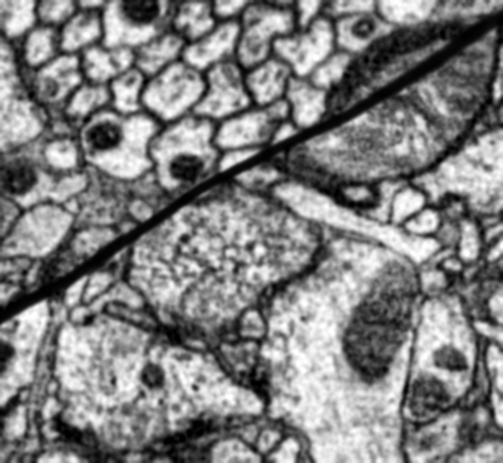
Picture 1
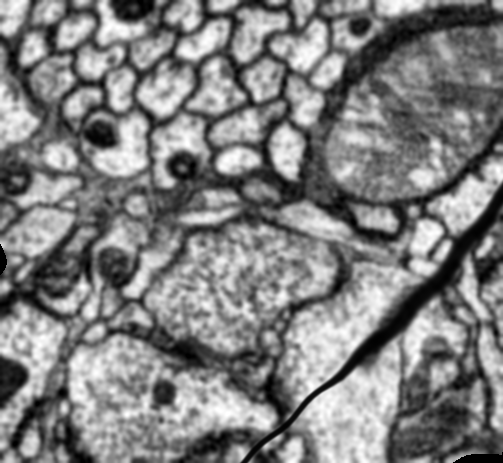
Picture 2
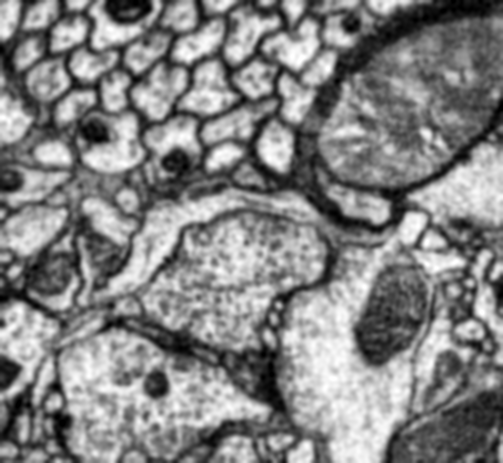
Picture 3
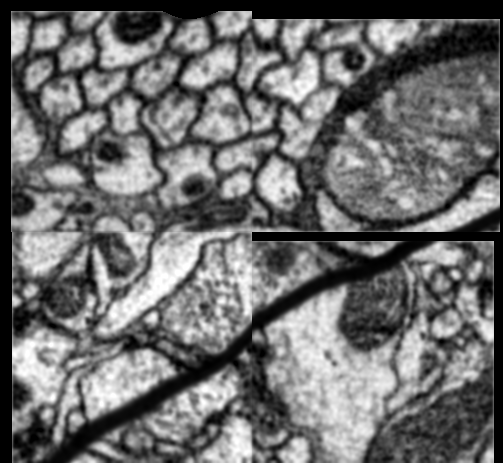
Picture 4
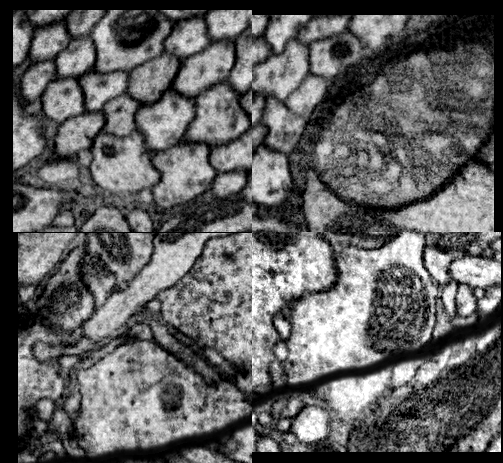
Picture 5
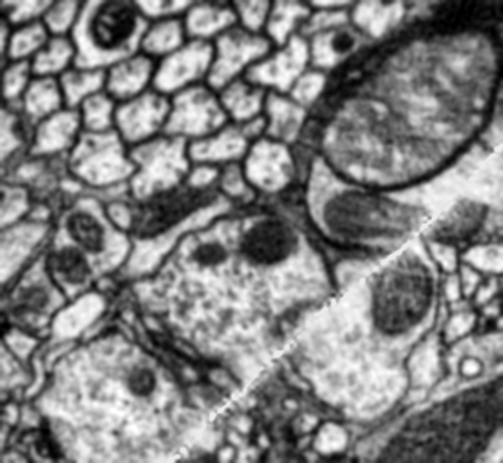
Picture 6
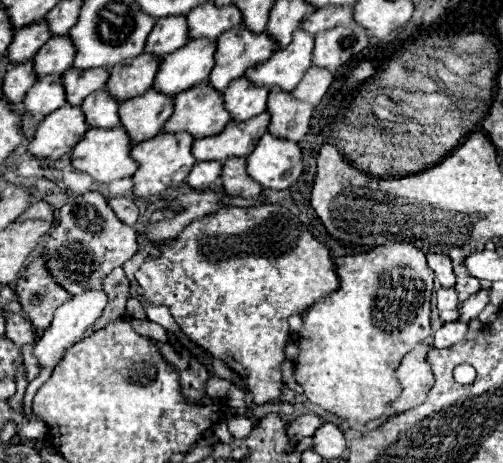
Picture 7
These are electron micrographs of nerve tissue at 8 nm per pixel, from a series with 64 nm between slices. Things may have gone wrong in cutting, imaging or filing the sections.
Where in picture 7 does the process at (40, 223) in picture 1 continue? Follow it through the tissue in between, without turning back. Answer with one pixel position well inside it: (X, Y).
(0, 256)

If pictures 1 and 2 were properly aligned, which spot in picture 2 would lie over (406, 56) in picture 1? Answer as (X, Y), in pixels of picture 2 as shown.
(403, 48)

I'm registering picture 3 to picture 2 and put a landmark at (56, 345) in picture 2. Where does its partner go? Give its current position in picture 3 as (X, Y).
(50, 338)

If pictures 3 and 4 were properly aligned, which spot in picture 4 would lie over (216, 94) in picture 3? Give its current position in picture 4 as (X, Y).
(232, 115)

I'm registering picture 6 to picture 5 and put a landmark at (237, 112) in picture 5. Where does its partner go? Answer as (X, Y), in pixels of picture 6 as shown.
(217, 103)

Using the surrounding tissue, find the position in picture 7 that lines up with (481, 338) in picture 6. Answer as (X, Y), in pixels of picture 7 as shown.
(475, 344)

